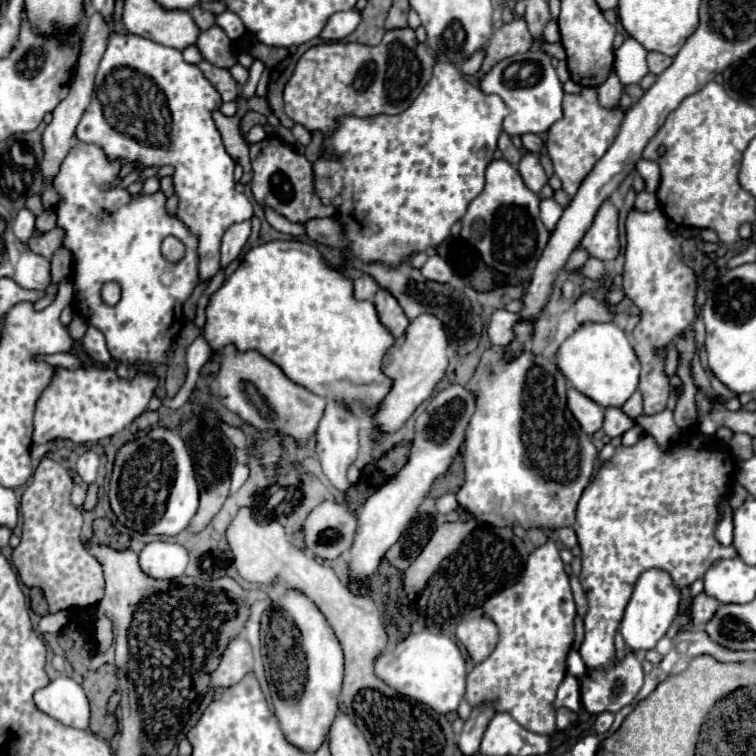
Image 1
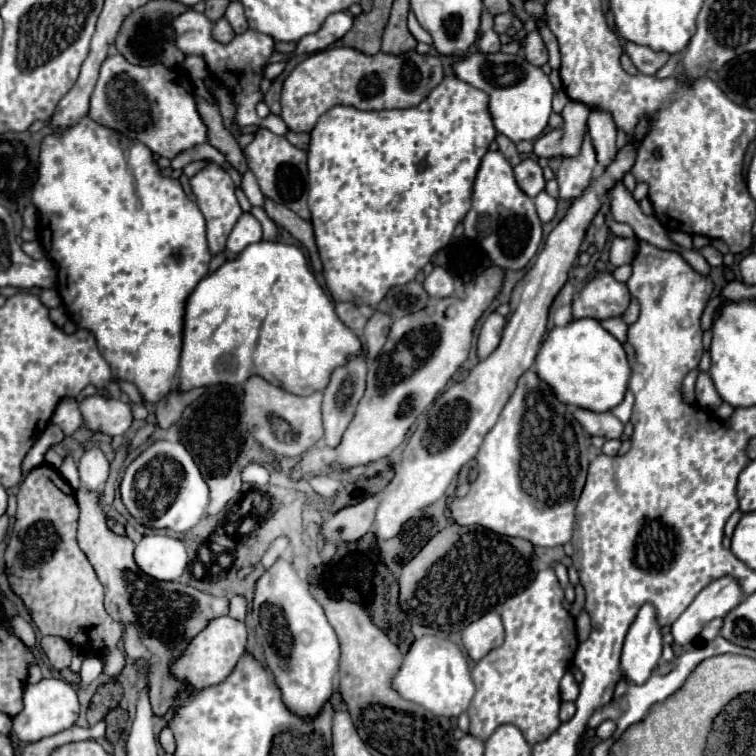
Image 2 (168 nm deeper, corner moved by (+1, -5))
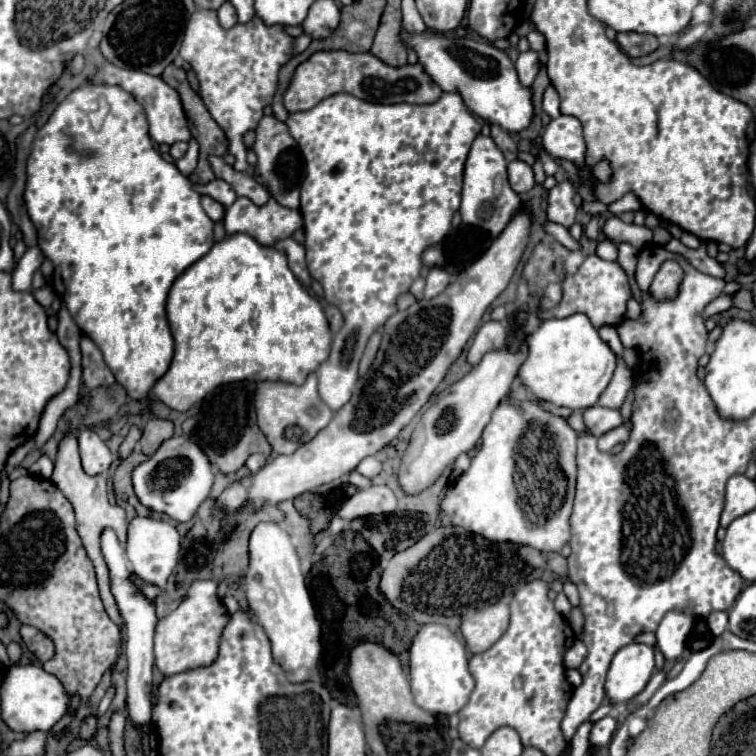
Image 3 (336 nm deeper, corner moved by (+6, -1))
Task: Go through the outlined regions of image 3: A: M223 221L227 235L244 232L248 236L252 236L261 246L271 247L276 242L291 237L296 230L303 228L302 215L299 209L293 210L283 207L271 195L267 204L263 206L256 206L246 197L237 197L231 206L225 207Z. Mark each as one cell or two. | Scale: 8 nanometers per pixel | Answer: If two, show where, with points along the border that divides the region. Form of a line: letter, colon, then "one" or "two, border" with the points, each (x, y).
A: one

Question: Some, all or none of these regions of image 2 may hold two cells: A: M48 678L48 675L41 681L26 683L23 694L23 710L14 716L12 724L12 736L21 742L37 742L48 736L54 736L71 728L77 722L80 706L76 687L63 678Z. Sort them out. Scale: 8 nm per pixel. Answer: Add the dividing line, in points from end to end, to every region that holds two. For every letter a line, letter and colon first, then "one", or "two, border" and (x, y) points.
A: one

